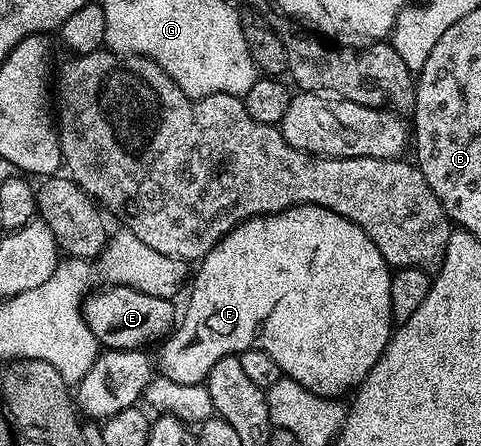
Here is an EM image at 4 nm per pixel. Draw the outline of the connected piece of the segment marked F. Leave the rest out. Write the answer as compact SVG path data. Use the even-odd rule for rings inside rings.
M299 204L284 209L281 213L267 213L264 217L252 217L240 225L235 225L205 257L200 258L195 266L190 288L187 290L187 293L189 292L188 306L182 309L182 320L175 326L174 332L163 338L162 344L159 346L159 348L161 347L160 351L155 353L155 368L158 370L159 376L174 379L174 383L200 387L207 382L210 367L214 367L214 363L218 363L218 359L238 355L250 348L261 349L266 351L266 355L270 355L270 359L274 359L274 363L278 363L283 376L293 377L299 385L306 387L306 391L319 397L343 398L345 396L343 393L351 394L366 379L366 375L370 375L374 363L378 363L382 351L388 346L388 341L392 337L394 328L390 311L390 279L392 275L393 270L382 259L378 247L374 247L370 235L366 235L366 231L362 231L360 225L348 224L347 219L326 207Z

